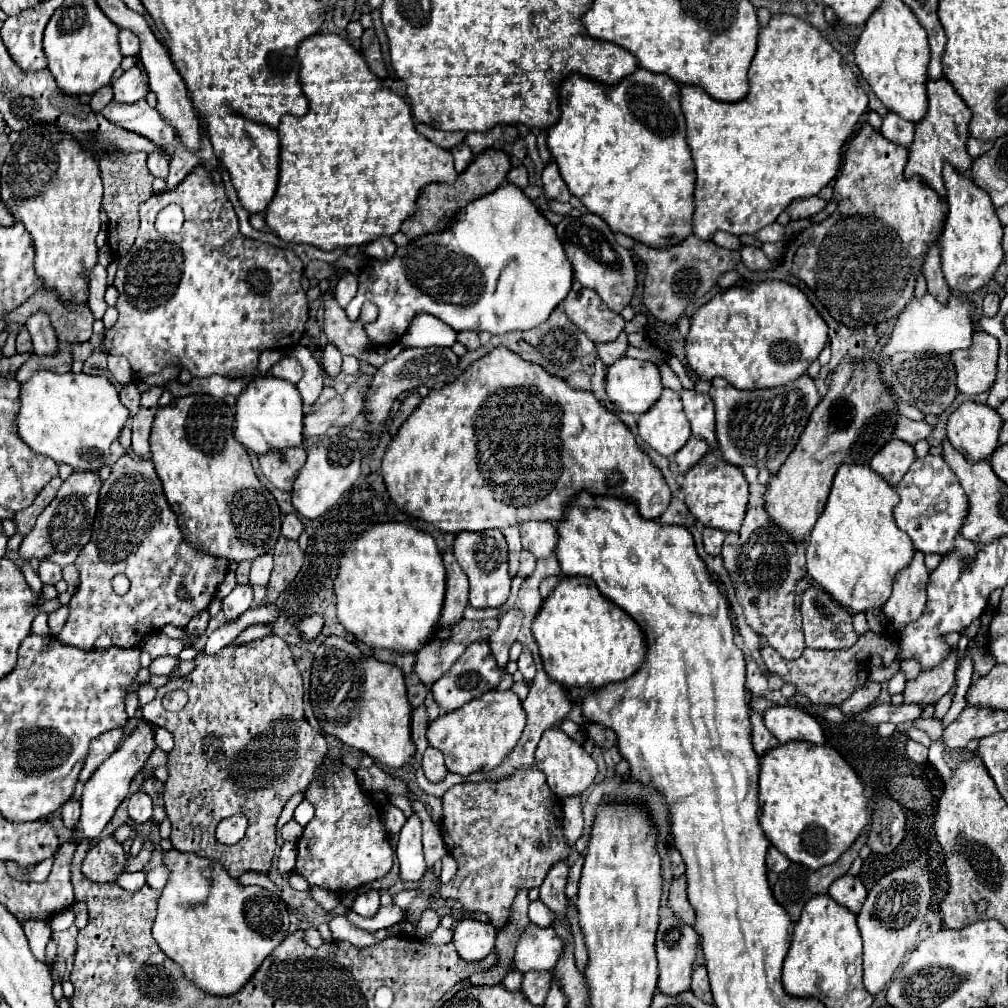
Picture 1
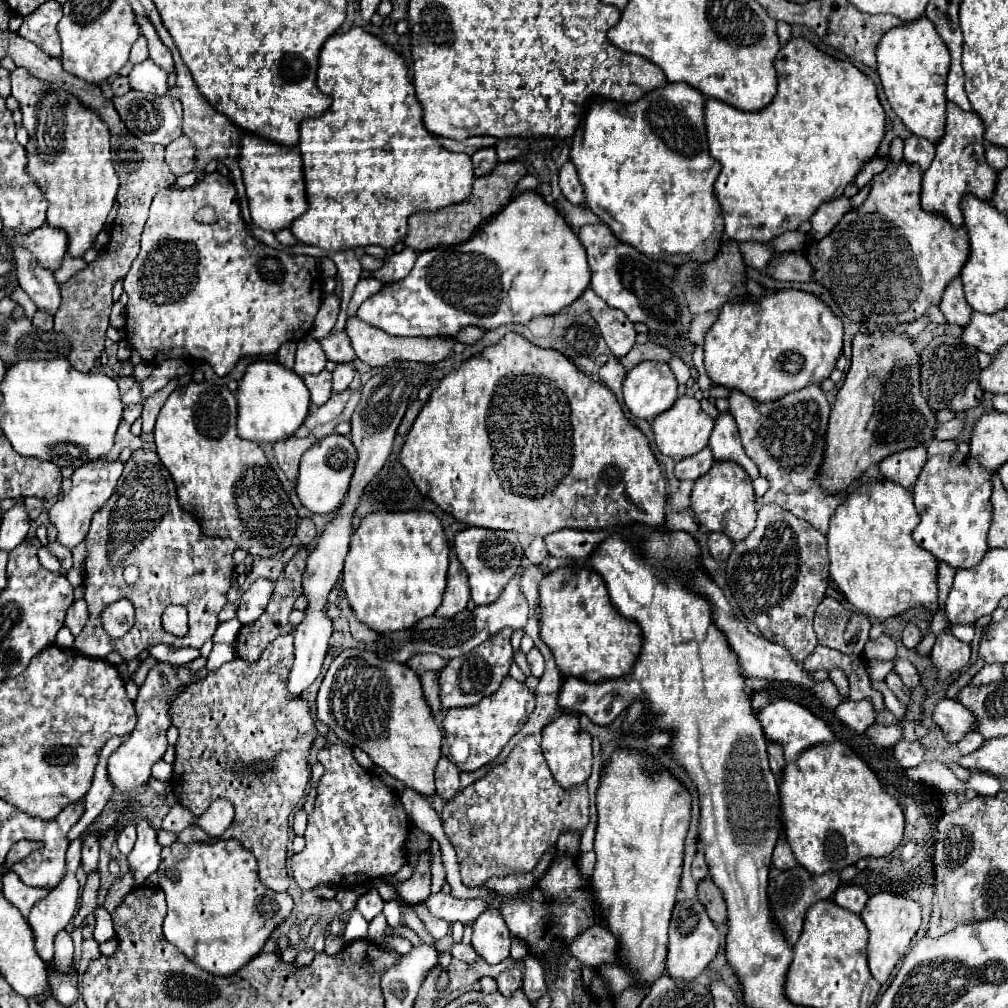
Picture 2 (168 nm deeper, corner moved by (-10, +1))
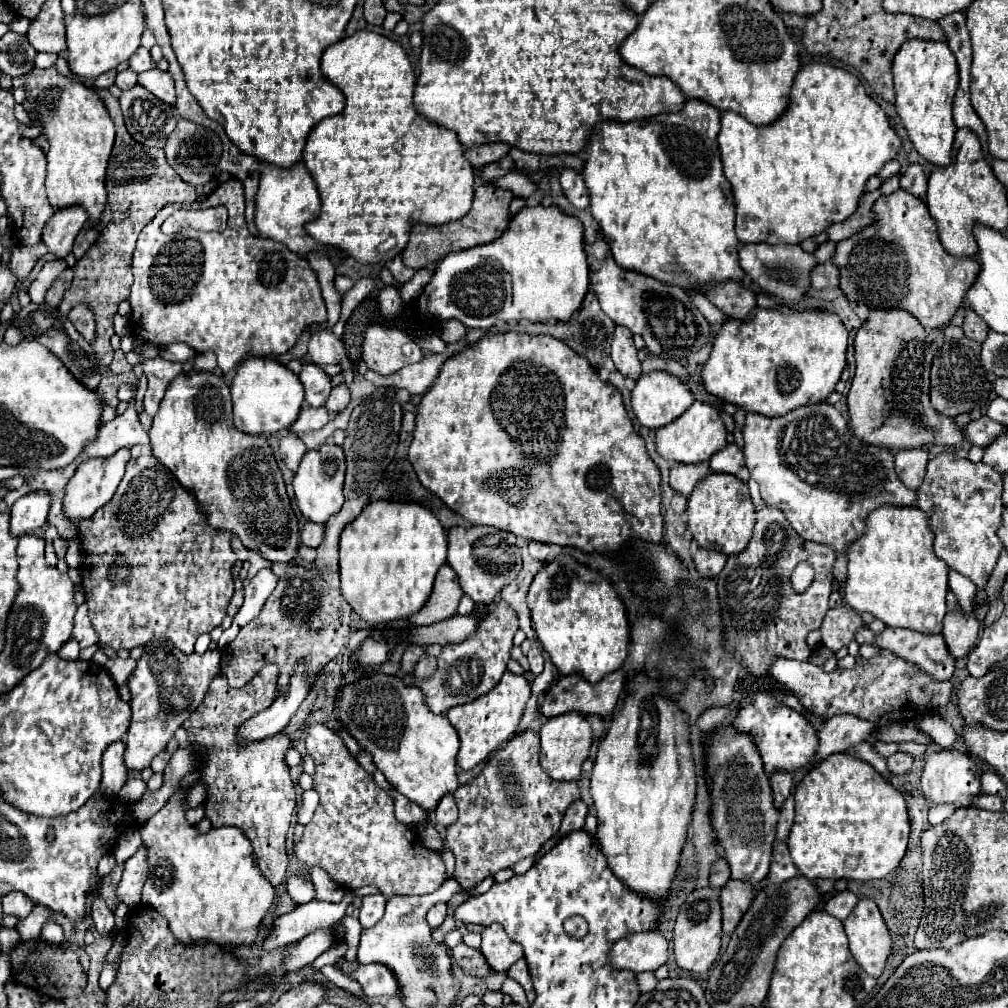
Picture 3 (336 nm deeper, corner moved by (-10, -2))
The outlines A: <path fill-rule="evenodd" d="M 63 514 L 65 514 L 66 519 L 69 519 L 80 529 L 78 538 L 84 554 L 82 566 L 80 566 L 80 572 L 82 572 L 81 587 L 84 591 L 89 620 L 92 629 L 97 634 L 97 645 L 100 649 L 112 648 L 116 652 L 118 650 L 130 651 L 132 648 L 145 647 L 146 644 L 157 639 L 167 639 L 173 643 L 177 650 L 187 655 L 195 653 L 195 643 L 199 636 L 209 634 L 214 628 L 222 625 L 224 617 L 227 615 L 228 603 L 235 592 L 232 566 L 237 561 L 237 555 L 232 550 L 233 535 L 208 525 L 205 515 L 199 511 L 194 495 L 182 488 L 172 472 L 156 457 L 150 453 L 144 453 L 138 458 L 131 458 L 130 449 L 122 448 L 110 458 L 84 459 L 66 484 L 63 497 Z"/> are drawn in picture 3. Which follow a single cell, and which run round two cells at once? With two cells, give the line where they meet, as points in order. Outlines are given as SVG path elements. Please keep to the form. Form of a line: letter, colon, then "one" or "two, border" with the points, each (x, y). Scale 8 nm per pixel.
A: two, border (131, 458), (126, 463), (123, 476), (110, 499), (91, 516), (81, 519), (76, 524)

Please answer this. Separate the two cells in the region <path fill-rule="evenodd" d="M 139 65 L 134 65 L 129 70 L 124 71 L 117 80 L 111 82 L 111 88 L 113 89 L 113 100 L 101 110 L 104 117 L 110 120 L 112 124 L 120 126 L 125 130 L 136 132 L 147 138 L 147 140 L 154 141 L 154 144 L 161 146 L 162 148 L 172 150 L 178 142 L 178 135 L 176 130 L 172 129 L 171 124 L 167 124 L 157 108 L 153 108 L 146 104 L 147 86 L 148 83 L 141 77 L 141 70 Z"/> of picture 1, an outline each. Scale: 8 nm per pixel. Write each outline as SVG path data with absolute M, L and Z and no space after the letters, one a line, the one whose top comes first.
M139 65L124 71L117 80L111 82L113 99L119 104L133 104L147 96L148 83L141 77Z
M144 97L133 104L119 104L113 99L101 113L112 124L136 132L147 140L154 141L157 146L172 150L178 142L176 130L162 119L157 108L148 106L146 101Z

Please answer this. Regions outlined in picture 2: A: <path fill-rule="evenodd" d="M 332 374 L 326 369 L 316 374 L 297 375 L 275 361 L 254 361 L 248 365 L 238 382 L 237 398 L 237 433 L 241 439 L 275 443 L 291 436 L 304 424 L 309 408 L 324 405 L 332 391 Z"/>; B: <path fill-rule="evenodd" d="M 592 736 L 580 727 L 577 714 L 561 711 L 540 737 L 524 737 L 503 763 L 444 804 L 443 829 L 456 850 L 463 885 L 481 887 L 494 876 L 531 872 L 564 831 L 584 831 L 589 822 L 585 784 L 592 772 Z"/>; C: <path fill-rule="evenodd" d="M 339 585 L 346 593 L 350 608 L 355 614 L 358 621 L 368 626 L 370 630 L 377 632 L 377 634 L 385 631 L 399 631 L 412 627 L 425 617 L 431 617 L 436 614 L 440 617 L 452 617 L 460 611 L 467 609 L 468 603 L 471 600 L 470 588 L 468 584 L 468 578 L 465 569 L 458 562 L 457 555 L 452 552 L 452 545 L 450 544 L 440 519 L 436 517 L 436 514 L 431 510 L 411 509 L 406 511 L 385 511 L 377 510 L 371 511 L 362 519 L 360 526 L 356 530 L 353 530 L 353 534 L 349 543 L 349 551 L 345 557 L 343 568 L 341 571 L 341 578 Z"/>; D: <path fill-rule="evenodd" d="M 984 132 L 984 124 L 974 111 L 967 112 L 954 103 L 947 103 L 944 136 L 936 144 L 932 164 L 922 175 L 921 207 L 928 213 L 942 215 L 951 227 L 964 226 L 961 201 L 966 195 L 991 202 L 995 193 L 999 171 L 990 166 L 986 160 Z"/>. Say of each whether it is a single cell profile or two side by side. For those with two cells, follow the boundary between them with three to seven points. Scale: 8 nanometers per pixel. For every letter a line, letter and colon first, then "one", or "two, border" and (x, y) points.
A: two, border (302, 376), (301, 379), (309, 392), (312, 404)
B: two, border (540, 737), (540, 748), (553, 778), (566, 788), (576, 784), (584, 784)
C: two, border (452, 552), (448, 555), (445, 587), (441, 596), (441, 602), (434, 611), (435, 613)
D: one

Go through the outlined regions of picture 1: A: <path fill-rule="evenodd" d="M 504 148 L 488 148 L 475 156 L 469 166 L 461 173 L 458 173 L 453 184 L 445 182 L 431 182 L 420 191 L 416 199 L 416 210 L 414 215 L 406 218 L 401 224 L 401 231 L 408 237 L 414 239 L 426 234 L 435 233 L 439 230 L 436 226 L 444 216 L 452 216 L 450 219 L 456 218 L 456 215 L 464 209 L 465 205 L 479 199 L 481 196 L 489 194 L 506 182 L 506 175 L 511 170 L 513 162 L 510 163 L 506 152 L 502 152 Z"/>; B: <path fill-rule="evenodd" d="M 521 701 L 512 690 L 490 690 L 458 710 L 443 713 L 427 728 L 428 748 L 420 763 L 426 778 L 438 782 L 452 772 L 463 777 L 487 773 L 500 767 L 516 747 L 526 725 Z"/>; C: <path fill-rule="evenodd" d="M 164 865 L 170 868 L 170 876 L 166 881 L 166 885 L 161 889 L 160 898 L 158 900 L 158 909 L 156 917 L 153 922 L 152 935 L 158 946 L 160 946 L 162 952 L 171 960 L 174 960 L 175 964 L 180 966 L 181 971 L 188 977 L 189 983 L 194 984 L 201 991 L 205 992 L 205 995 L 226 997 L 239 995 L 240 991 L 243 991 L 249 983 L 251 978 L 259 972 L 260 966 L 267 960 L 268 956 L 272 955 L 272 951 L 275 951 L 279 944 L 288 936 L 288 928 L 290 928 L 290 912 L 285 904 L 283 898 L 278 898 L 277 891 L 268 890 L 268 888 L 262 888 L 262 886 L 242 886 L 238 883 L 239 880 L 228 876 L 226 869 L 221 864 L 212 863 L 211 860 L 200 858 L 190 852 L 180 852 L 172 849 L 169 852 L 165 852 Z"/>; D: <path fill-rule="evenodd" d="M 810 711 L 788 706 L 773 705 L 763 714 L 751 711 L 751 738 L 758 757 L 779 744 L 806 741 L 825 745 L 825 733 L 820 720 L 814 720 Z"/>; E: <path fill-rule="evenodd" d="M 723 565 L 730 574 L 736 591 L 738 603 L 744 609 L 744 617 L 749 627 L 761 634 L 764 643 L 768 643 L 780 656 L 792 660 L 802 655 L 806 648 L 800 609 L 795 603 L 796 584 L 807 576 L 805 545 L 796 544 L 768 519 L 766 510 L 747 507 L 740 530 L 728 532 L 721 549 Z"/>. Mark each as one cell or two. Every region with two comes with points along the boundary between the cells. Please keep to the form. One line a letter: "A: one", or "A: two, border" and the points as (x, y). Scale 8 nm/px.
A: one
B: two, border (429, 745), (436, 747), (441, 752), (444, 765), (449, 770)
C: one
D: two, border (763, 714), (763, 724), (779, 743)
E: one

